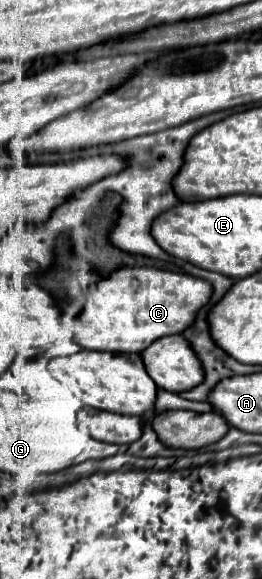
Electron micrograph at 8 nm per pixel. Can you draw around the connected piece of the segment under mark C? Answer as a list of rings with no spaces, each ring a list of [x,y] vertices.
[[[121,267],[109,278],[89,286],[83,312],[75,318],[77,344],[101,352],[143,352],[157,338],[181,334],[191,326],[199,308],[211,298],[209,282],[153,267]]]

